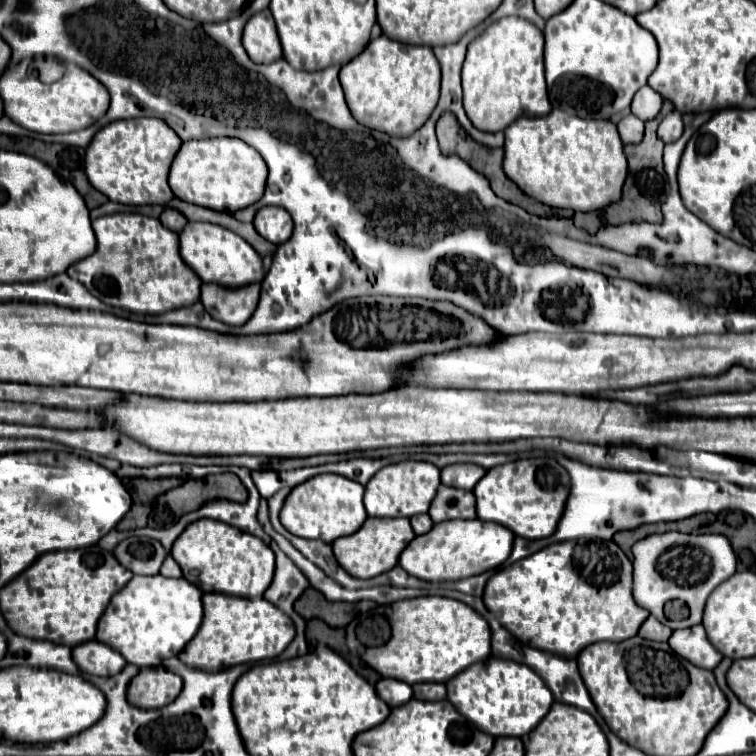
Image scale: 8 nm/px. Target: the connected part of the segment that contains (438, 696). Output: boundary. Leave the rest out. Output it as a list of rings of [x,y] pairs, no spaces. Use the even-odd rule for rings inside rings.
[[[419,684],[413,686],[413,696],[419,700],[443,700],[447,698],[445,684]]]

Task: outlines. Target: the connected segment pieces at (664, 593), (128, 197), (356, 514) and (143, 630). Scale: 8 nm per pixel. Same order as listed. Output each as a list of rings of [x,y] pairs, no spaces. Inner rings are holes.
[[[651,534],[633,546],[633,596],[635,602],[649,610],[659,622],[671,630],[689,628],[701,622],[709,594],[735,574],[735,552],[729,540],[721,534]],[[683,600],[689,606],[689,618],[669,620],[663,612],[665,602]]]
[[[159,118],[115,120],[103,126],[87,146],[85,172],[91,186],[113,202],[131,206],[165,204],[173,198],[167,174],[179,146],[181,138]]]
[[[319,474],[299,486],[295,486],[281,510],[281,524],[295,536],[323,540],[331,544],[341,536],[349,536],[361,528],[367,520],[363,508],[363,486],[339,474]]]
[[[135,576],[111,598],[111,606],[103,612],[97,626],[97,640],[119,650],[129,664],[139,668],[159,666],[163,660],[177,656],[197,634],[203,620],[201,590],[185,578]]]

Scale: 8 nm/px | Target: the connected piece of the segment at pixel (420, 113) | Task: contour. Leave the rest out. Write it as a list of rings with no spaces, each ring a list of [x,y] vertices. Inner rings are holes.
[[[381,34],[339,72],[345,98],[353,118],[389,136],[407,136],[417,130],[433,112],[439,100],[439,62],[431,48],[401,44]]]

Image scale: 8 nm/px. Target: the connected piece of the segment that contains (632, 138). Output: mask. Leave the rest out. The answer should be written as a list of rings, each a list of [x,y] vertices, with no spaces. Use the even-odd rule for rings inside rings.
[[[627,114],[617,124],[623,144],[637,144],[643,138],[643,120],[639,120],[635,114]]]

